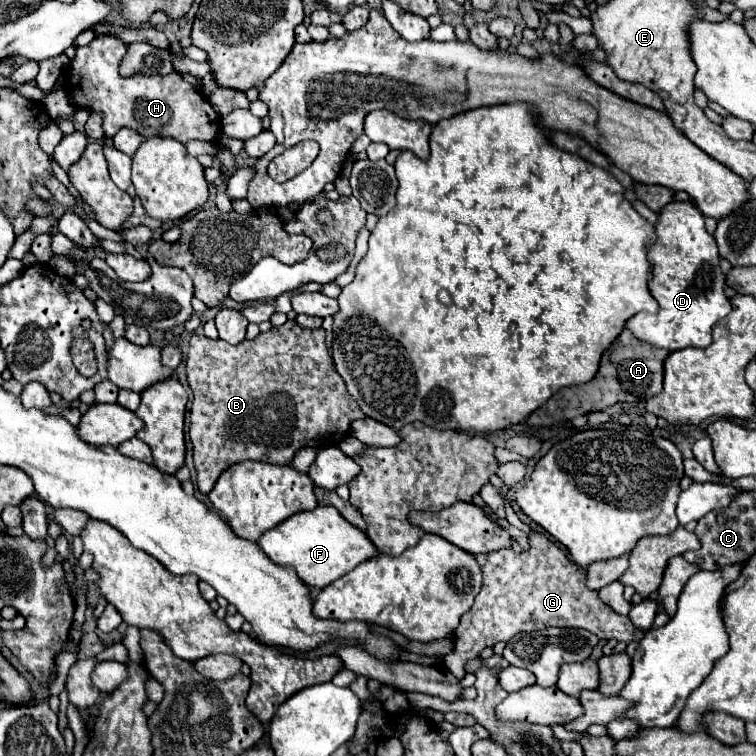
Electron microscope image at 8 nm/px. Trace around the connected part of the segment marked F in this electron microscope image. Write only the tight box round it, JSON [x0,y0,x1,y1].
[257,506,377,588]

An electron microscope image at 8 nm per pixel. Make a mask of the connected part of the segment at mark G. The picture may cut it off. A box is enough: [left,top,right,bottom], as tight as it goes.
[443,534,635,678]

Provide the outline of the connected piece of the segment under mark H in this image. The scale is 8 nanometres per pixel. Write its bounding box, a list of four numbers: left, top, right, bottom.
[65,36,221,142]

